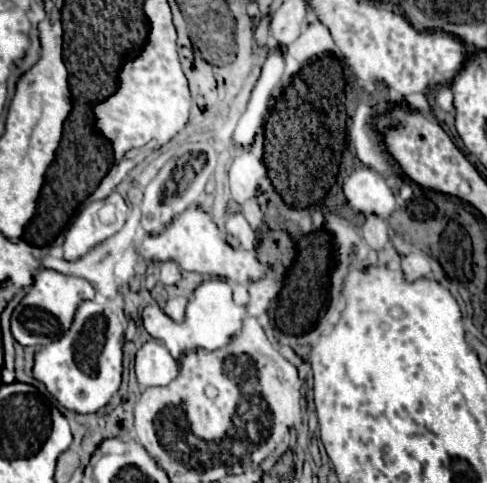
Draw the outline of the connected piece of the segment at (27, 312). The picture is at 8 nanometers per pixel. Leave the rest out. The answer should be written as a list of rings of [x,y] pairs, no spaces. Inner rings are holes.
[[[40,268],[34,274],[34,284],[12,312],[12,334],[22,346],[44,346],[58,340],[72,326],[76,308],[84,300],[94,300],[94,286],[86,278],[60,274],[50,268]]]

